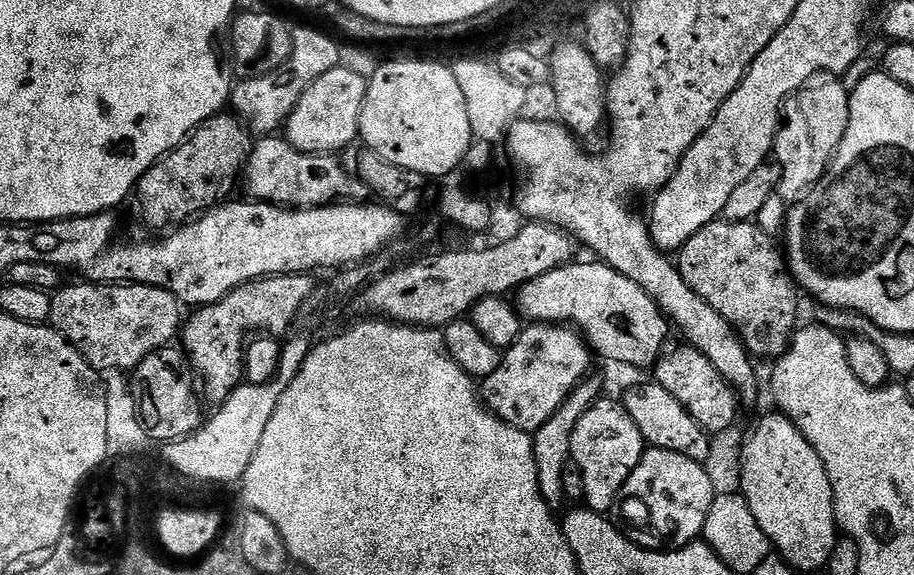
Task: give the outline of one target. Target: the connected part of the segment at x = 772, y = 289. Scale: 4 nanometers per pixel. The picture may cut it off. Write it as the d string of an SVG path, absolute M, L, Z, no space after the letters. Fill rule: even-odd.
M752 222L708 224L679 249L678 271L702 299L732 324L753 357L779 358L788 351L798 328L798 288L786 267L785 257L784 260L780 257L771 238L756 226Z

